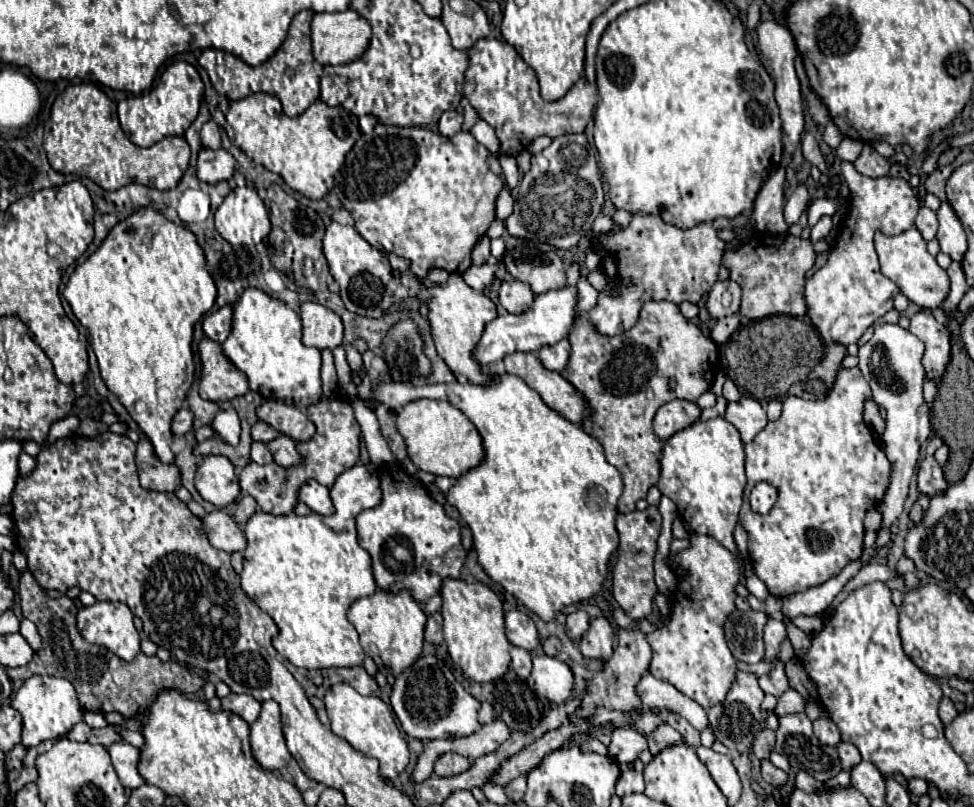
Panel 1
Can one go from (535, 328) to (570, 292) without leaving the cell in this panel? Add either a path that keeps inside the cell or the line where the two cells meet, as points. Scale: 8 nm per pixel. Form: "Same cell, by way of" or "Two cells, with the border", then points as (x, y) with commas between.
Same cell, by way of (544, 328)

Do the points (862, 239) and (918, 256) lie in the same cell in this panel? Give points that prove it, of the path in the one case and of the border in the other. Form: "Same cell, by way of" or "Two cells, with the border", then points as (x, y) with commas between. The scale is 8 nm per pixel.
Two cells, with the border (900, 291), (899, 287), (881, 272), (874, 247), (874, 237), (878, 231), (887, 236), (898, 236), (914, 227)

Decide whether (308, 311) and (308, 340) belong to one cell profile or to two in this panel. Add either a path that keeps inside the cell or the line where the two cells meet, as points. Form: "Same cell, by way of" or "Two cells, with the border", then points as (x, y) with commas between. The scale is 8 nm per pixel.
Same cell, by way of (311, 331)

